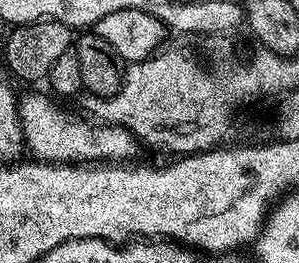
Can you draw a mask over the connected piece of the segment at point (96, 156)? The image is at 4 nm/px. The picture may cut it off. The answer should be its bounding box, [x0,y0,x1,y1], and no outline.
[18,92,136,163]

